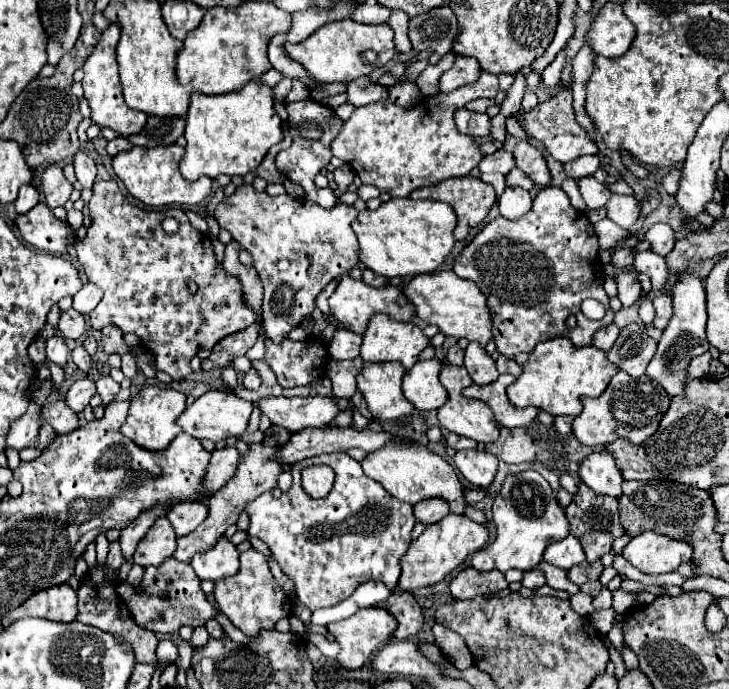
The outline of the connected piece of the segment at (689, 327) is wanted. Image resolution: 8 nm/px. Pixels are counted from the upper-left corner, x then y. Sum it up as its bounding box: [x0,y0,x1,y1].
[646,274,708,396]

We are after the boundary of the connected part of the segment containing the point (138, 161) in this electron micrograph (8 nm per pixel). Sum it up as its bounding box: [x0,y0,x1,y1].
[114,144,212,206]

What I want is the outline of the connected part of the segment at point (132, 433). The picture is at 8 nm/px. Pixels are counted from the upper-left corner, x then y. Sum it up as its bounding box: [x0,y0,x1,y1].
[122,388,186,452]

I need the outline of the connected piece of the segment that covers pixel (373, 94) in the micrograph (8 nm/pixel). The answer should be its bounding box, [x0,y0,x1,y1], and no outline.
[348,76,388,106]

